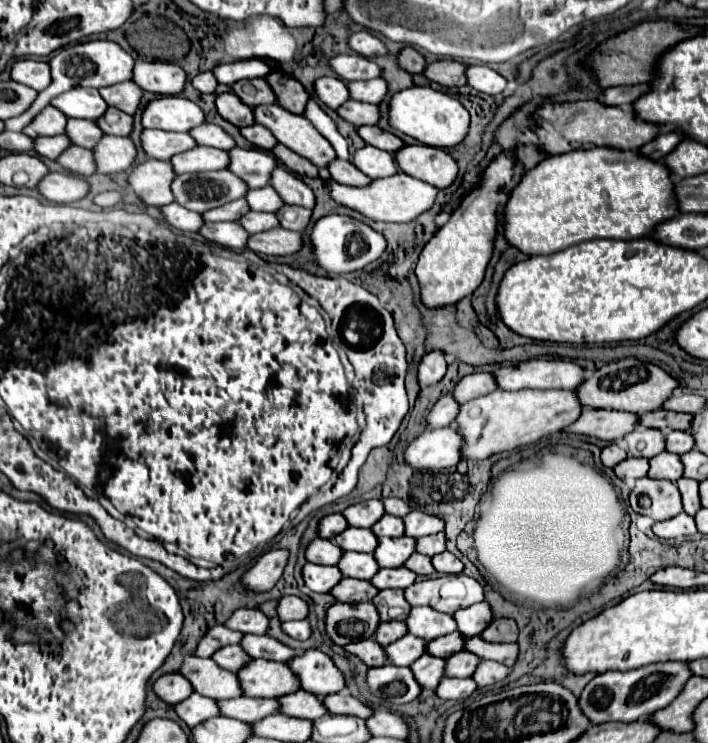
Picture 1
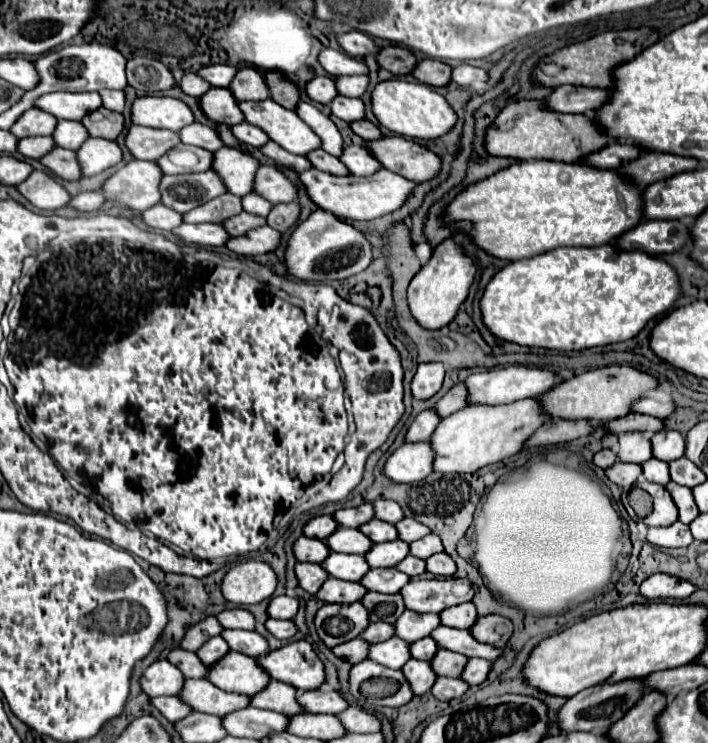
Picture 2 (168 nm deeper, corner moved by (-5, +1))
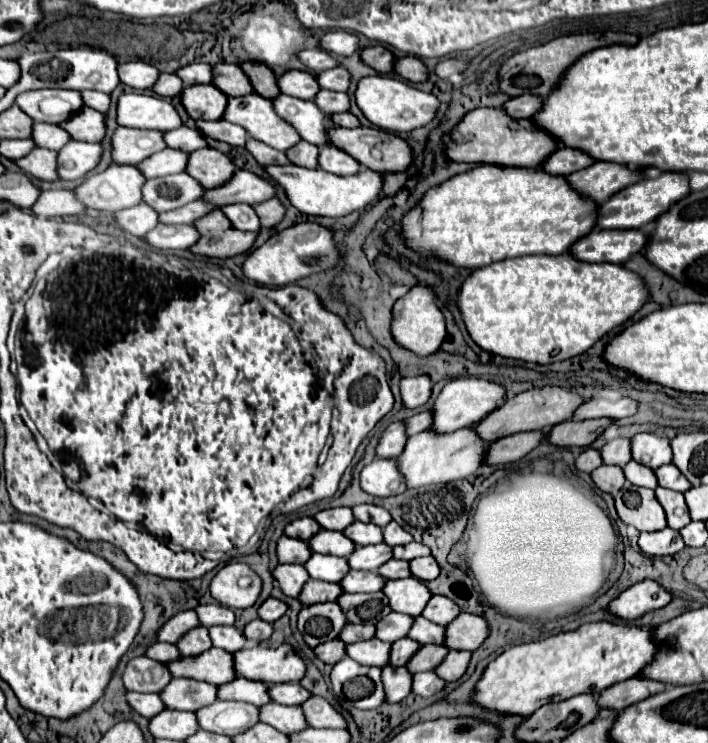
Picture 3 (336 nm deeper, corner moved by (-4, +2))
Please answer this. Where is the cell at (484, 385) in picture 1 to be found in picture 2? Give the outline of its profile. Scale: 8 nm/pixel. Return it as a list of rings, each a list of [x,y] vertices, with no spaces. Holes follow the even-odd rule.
[[[459,383],[455,385],[453,389],[449,389],[441,399],[439,403],[435,405],[435,413],[439,413],[439,417],[447,417],[459,409],[465,407],[465,401],[467,401],[467,395],[465,395],[465,385]]]

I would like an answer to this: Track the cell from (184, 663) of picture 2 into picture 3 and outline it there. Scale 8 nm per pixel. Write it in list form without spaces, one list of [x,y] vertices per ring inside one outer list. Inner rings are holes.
[[[156,642],[154,646],[148,648],[146,654],[148,654],[152,660],[158,660],[158,662],[162,662],[162,664],[170,664],[170,662],[182,658],[180,652],[178,652],[178,648],[176,648],[176,644],[166,644],[166,642]]]

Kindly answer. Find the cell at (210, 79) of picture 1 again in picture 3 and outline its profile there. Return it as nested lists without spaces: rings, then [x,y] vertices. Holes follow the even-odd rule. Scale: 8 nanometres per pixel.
[[[162,74],[160,80],[156,82],[156,88],[152,90],[160,96],[180,96],[184,90],[184,82],[176,74]]]

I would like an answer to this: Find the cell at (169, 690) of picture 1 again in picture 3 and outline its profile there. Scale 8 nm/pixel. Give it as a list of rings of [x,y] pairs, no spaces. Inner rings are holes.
[[[148,656],[132,658],[124,670],[124,686],[132,692],[156,692],[160,694],[168,682],[172,680],[172,674],[166,664],[160,664]]]

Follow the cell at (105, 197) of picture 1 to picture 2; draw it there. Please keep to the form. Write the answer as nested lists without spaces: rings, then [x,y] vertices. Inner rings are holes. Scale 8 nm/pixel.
[[[83,191],[79,195],[73,195],[67,203],[67,207],[73,207],[77,211],[83,211],[83,213],[89,213],[89,211],[97,211],[101,205],[103,205],[103,195],[97,193],[97,191]]]

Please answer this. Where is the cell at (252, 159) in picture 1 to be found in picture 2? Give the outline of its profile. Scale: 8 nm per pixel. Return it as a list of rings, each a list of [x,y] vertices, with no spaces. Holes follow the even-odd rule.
[[[221,147],[217,153],[213,153],[211,169],[221,177],[221,181],[225,181],[227,193],[233,193],[237,197],[253,191],[257,167],[259,163],[255,157],[233,147]]]

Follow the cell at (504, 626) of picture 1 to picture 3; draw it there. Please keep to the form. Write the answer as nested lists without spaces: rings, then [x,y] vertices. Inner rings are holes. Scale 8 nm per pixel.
[[[462,612],[452,624],[448,624],[448,648],[456,650],[478,650],[490,636],[490,626],[484,616]]]

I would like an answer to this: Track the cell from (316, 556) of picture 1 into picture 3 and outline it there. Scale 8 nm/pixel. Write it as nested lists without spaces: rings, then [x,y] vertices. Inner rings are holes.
[[[282,536],[278,540],[278,560],[282,562],[294,562],[294,564],[306,564],[306,560],[312,556],[312,548],[308,542]]]

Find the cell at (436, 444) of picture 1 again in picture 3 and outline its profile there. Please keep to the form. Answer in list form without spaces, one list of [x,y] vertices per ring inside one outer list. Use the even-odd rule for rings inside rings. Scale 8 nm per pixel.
[[[376,458],[360,472],[360,486],[372,496],[394,496],[406,490],[406,478],[400,472],[398,458]]]

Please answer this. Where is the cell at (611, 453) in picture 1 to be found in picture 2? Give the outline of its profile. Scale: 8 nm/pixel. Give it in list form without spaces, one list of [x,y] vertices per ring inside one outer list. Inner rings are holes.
[[[601,449],[599,453],[595,453],[595,455],[593,455],[593,465],[601,467],[601,469],[611,467],[615,461],[617,461],[617,457],[615,457],[615,453],[613,453],[613,451],[609,451],[609,449]]]

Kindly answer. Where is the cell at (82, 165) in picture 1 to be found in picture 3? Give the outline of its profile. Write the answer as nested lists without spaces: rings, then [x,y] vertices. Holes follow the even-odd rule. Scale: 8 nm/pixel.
[[[34,148],[28,156],[16,162],[26,174],[42,180],[58,180],[58,152],[46,148]]]

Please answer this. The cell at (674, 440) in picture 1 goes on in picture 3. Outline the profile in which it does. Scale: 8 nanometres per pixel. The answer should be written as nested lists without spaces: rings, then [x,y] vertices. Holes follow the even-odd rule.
[[[636,434],[632,438],[632,456],[636,462],[646,464],[656,470],[672,462],[672,446],[666,436]]]

